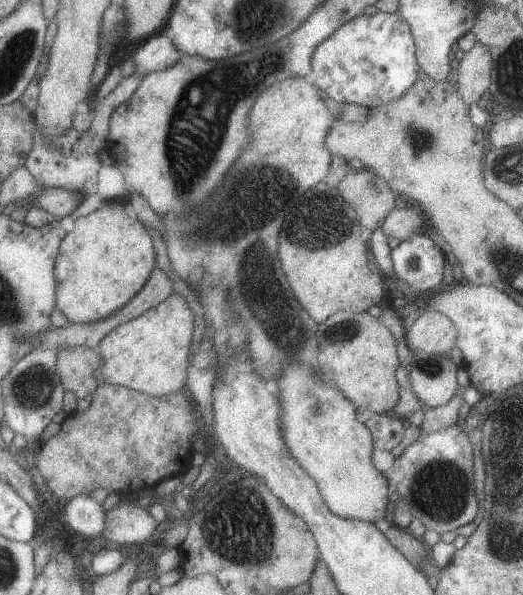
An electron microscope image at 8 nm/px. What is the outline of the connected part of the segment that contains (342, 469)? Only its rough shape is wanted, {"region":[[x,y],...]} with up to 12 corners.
{"region":[[309,365],[279,377],[283,439],[334,514],[387,514],[357,408]]}

